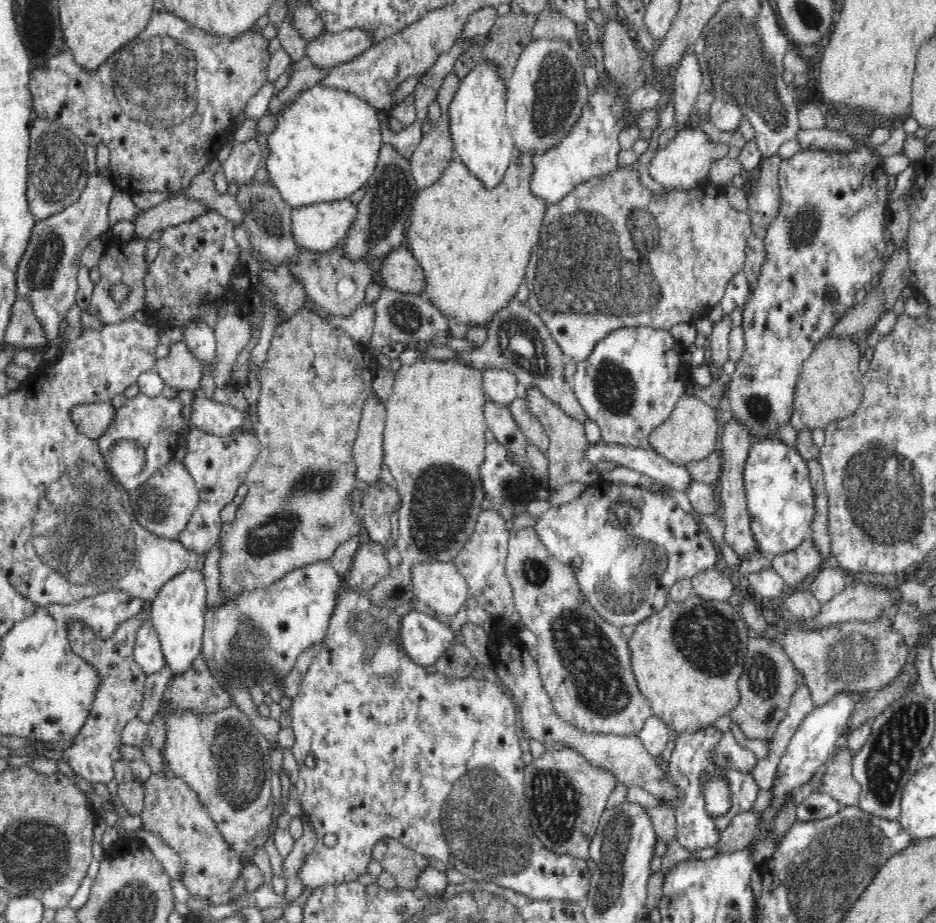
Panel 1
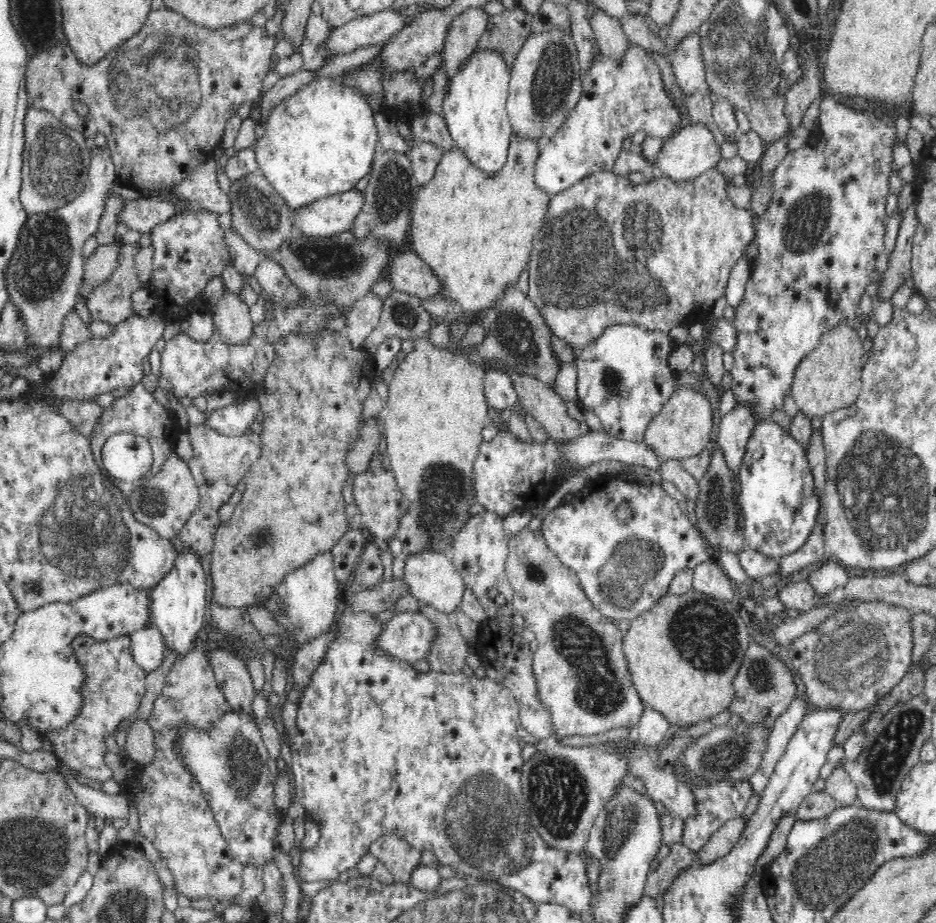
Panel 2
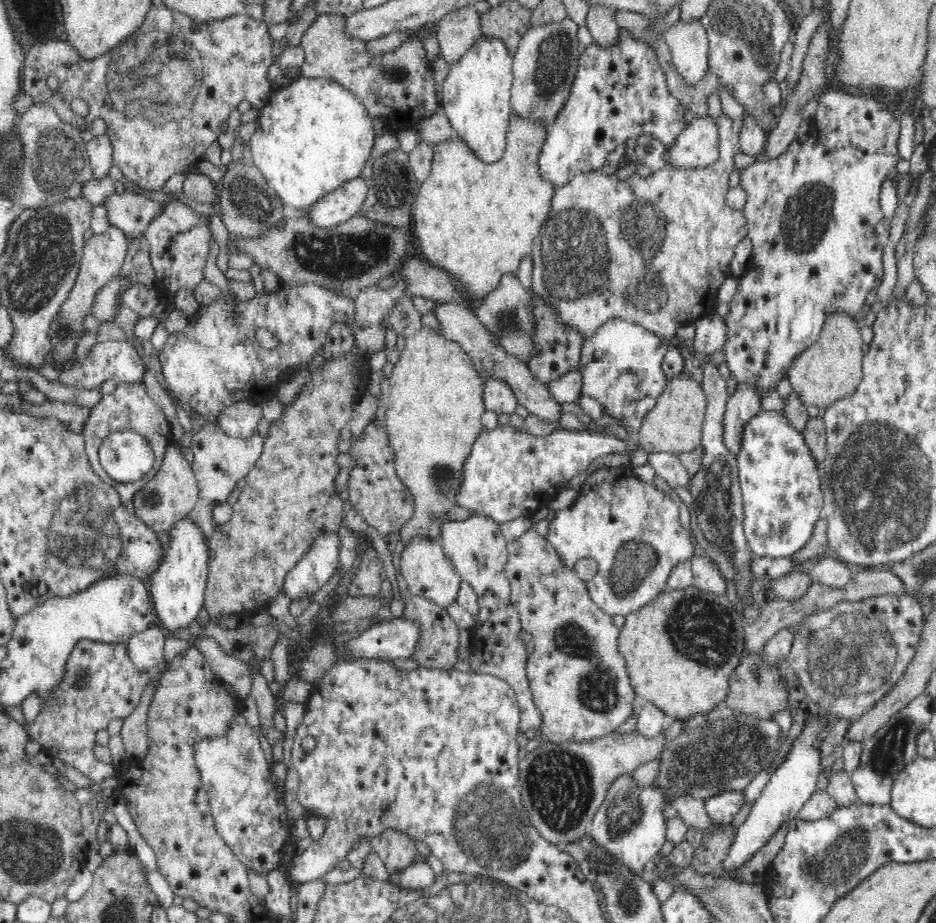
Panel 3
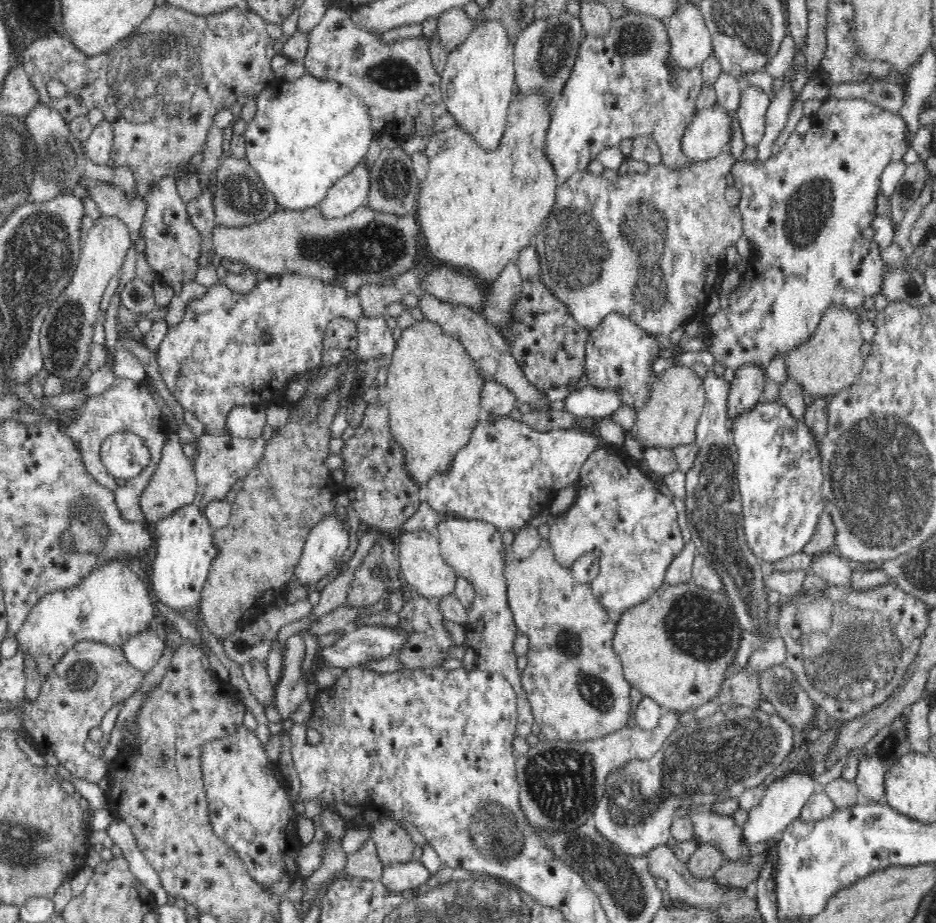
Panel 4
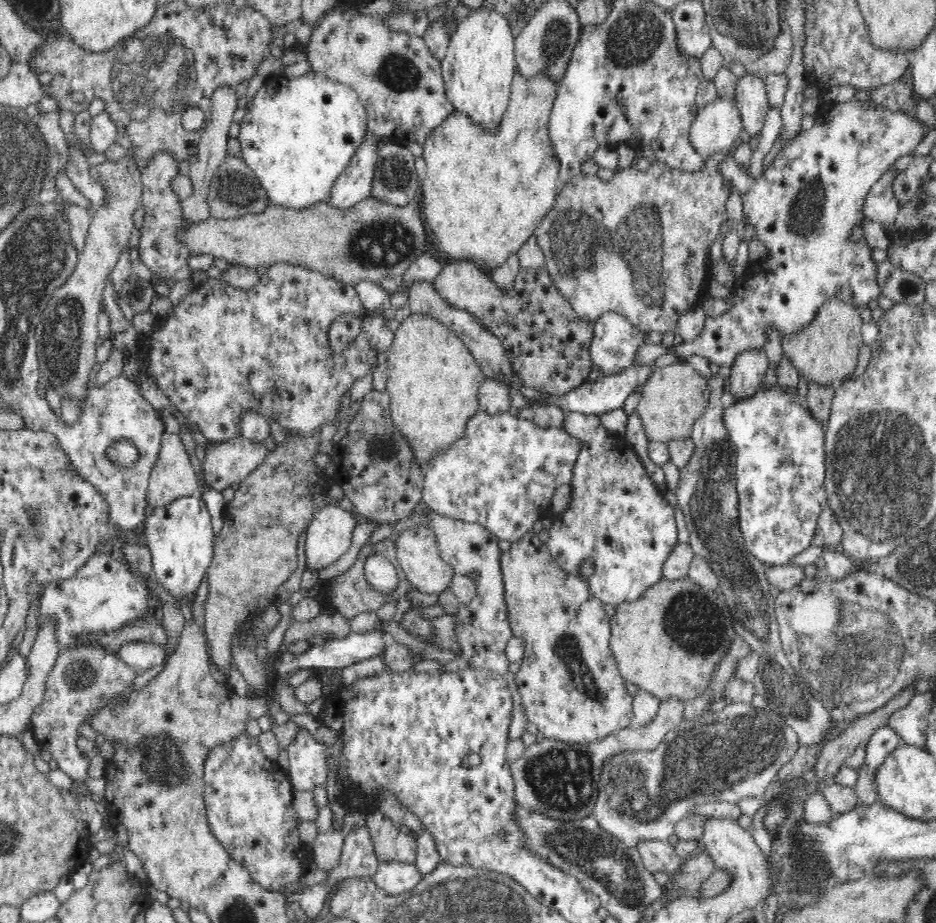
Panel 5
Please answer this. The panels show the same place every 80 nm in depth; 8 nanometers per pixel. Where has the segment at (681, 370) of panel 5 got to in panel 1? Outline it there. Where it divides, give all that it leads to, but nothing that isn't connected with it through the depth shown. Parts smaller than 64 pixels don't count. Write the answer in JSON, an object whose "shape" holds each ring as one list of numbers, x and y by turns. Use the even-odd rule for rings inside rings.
{"shape":[[687,393,678,398,674,404,674,410,670,416,650,432,651,447,666,460,686,465,688,462,698,462,712,454,714,450,720,450,719,434,722,424,717,418,717,410,710,408,703,400]]}

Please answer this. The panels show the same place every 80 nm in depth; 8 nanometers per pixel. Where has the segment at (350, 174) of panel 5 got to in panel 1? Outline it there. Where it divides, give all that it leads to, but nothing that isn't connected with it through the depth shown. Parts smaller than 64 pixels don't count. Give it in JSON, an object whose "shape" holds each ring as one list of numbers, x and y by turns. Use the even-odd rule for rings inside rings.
{"shape":[[350,198,342,201,315,203,292,210,291,229,294,240,301,248,312,249,313,252,332,252,347,236,350,225,358,215,358,204,354,205]]}

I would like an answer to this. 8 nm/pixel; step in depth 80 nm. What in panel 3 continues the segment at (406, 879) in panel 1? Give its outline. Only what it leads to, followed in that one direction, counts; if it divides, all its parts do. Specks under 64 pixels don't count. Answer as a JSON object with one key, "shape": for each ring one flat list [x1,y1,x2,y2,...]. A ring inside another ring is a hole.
{"shape":[[387,829,384,833,374,836,369,844,390,872,408,868,418,859,416,843,407,834,400,833,398,830]]}

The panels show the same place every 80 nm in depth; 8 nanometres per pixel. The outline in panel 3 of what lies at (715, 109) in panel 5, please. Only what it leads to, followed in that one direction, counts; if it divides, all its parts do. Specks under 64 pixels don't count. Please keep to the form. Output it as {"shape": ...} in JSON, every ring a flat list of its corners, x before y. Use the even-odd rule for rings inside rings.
{"shape":[[695,117,673,146,664,151,666,165,675,168,700,168,714,164,719,157,718,120]]}

